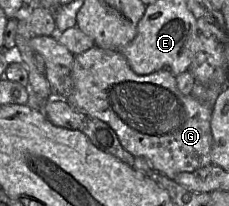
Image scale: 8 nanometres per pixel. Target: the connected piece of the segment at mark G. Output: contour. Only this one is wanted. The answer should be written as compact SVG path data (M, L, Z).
M94 46L75 55L71 78L71 93L65 100L88 117L110 125L124 149L134 157L145 158L156 174L174 180L179 173L212 163L213 107L191 94L182 94L169 70L138 75L119 51Z

